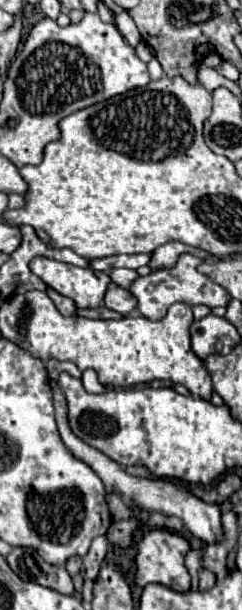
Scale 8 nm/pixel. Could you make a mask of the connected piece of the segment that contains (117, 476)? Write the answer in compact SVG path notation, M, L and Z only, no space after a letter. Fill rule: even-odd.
M49 379L51 383L51 389L53 389L53 405L55 405L55 421L57 421L57 429L61 433L61 441L65 443L65 447L73 453L73 457L81 459L83 463L87 463L99 477L101 481L105 483L105 489L107 493L117 493L117 495L123 495L127 497L135 507L139 509L145 509L145 511L159 511L163 515L175 515L179 517L185 527L189 529L189 533L197 539L201 539L203 543L207 545L213 545L213 543L219 543L223 539L223 531L221 531L221 511L219 511L219 505L211 505L211 503L205 503L201 501L199 497L191 495L189 491L185 489L179 489L175 483L171 481L163 481L163 479L147 479L147 477L133 477L129 475L119 463L115 463L113 459L109 459L105 453L101 453L99 449L87 445L85 441L81 441L79 437L73 435L73 431L69 429L69 423L67 423L67 403L65 403L65 395L61 391L61 387L57 385L57 381Z

